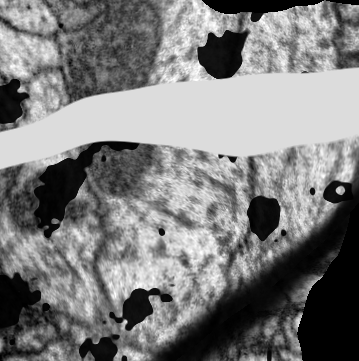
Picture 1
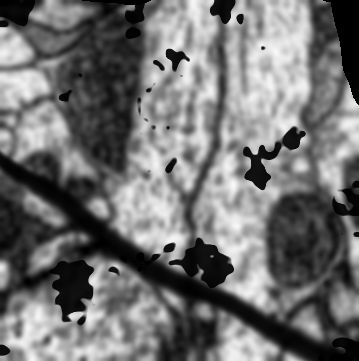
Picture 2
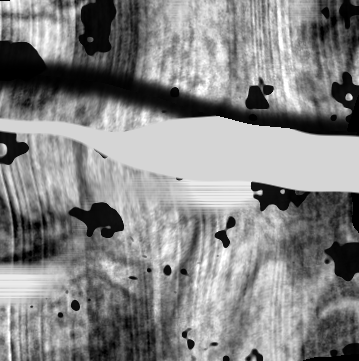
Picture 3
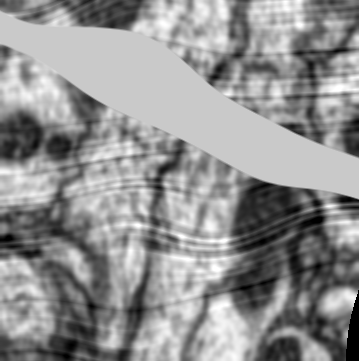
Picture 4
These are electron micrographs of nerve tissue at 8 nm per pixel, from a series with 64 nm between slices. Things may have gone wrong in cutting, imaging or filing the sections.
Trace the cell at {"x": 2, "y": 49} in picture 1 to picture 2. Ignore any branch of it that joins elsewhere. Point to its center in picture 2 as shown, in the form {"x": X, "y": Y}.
{"x": 9, "y": 90}

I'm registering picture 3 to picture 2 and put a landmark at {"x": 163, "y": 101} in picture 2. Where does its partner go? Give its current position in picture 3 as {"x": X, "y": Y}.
{"x": 172, "y": 56}

